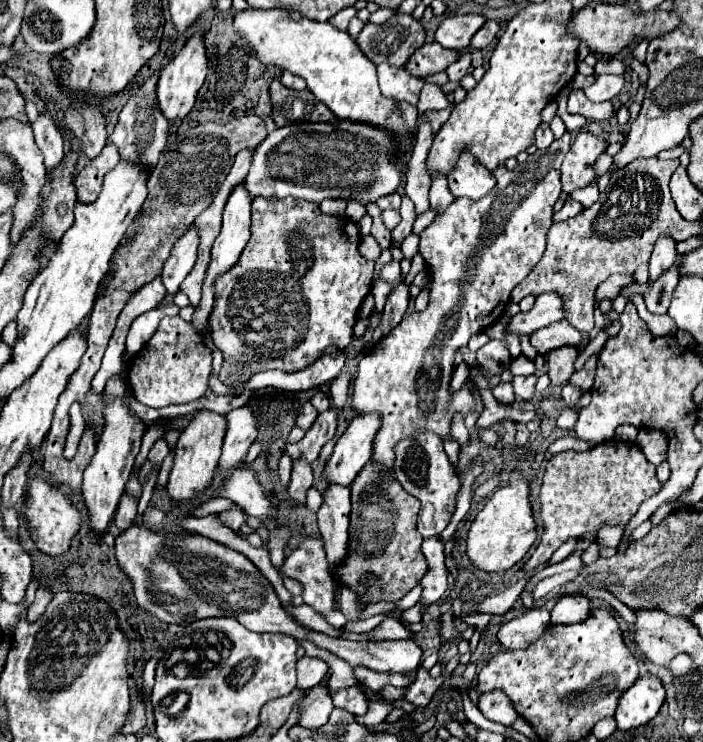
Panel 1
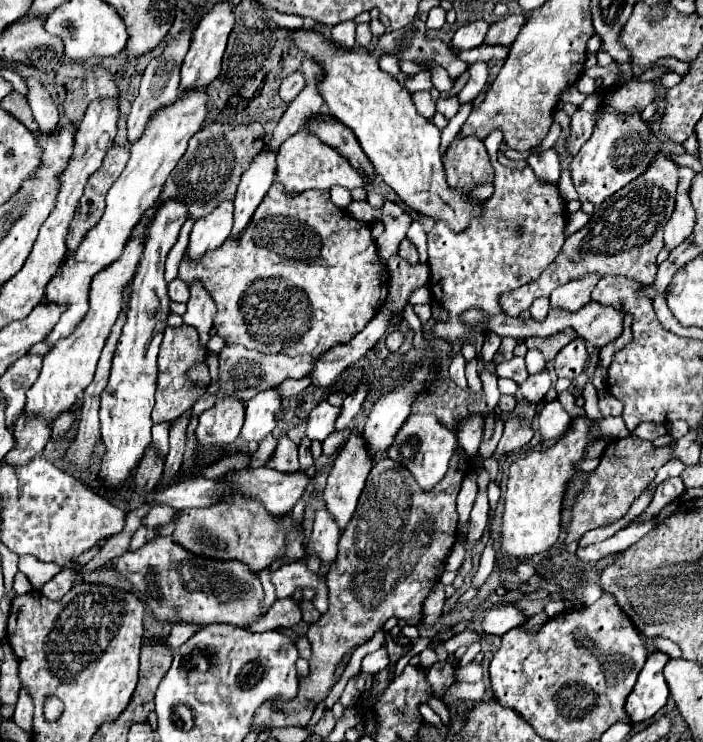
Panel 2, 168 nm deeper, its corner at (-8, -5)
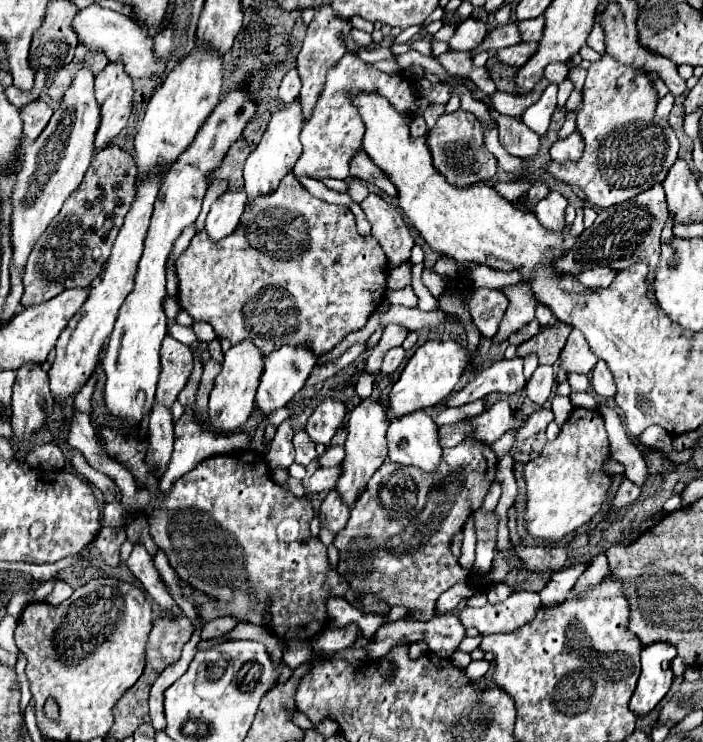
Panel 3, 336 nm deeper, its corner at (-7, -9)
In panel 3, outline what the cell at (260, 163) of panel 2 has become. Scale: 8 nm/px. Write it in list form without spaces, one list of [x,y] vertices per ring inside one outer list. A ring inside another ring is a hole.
[[[296,98],[292,104],[284,106],[282,110],[278,110],[272,116],[260,144],[248,156],[246,166],[244,166],[244,182],[246,182],[244,188],[246,188],[248,198],[254,198],[254,196],[260,196],[266,192],[274,192],[274,188],[278,188],[278,182],[288,172],[292,172],[296,160],[302,154],[302,144],[300,144],[302,126],[304,126],[304,114],[302,114],[302,106],[300,106],[300,98]]]

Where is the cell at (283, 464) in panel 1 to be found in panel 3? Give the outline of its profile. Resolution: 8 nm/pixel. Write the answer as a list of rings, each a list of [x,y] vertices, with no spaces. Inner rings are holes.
[[[284,420],[280,426],[278,426],[278,432],[272,440],[272,446],[268,448],[266,452],[266,462],[268,466],[274,470],[276,466],[282,466],[282,468],[288,468],[292,462],[294,462],[294,448],[292,448],[292,426],[290,426],[290,420]]]

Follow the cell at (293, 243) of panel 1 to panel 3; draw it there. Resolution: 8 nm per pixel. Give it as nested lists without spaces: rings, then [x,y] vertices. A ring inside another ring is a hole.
[[[288,174],[280,186],[276,188],[276,192],[272,194],[264,194],[258,198],[252,198],[246,202],[242,220],[238,224],[238,228],[222,238],[220,242],[212,242],[206,234],[206,230],[200,230],[190,246],[182,252],[182,256],[176,260],[176,276],[178,276],[178,302],[180,306],[190,312],[190,316],[196,322],[206,322],[214,328],[214,332],[218,336],[228,338],[232,344],[236,344],[238,340],[254,340],[254,344],[262,350],[262,354],[270,354],[270,350],[280,348],[282,344],[310,344],[310,348],[314,348],[318,352],[318,356],[330,352],[336,344],[340,344],[350,332],[356,332],[360,328],[364,328],[366,320],[370,318],[370,314],[378,308],[378,304],[384,298],[386,292],[386,276],[388,276],[388,260],[386,254],[382,252],[380,244],[372,238],[372,236],[360,236],[356,230],[356,222],[354,216],[350,212],[348,206],[332,206],[324,200],[314,198],[292,174]]]

